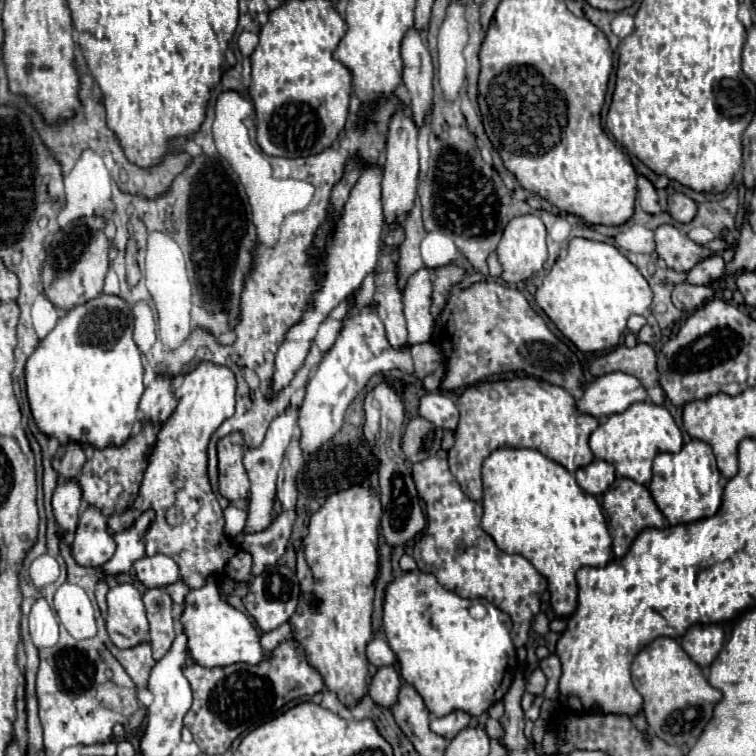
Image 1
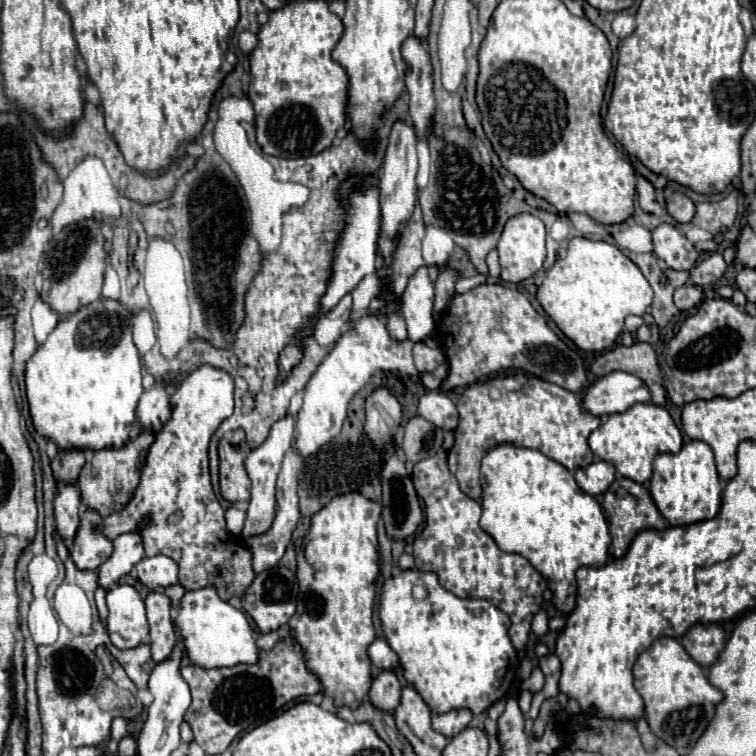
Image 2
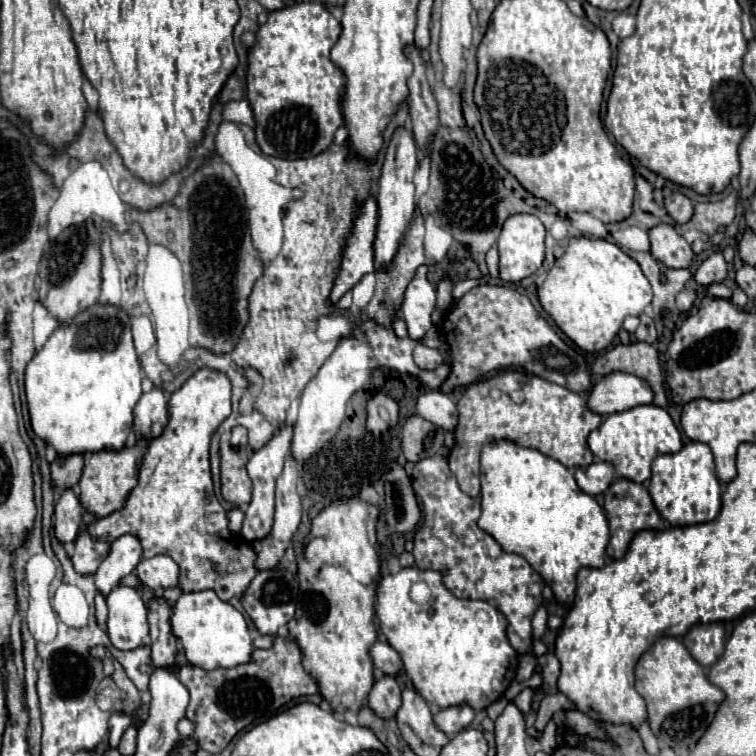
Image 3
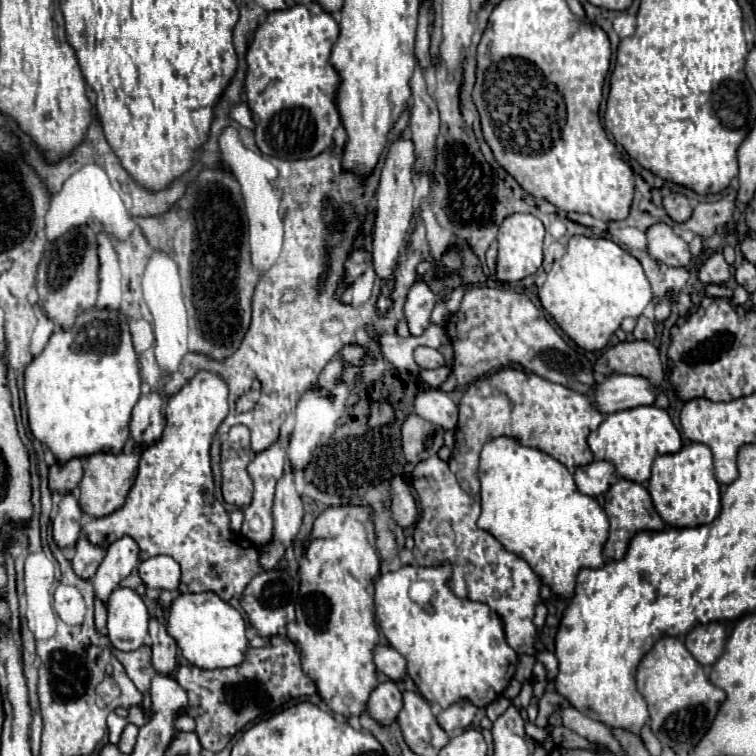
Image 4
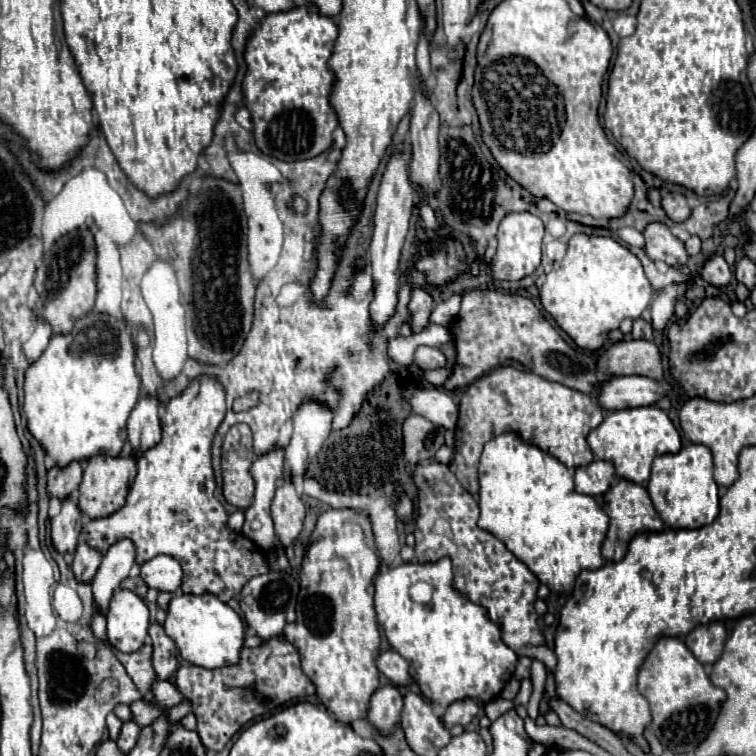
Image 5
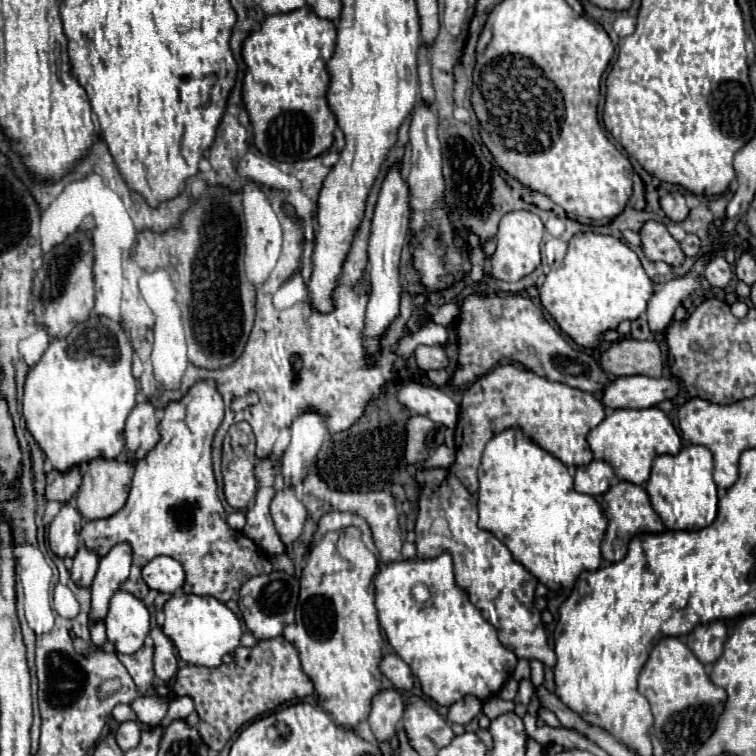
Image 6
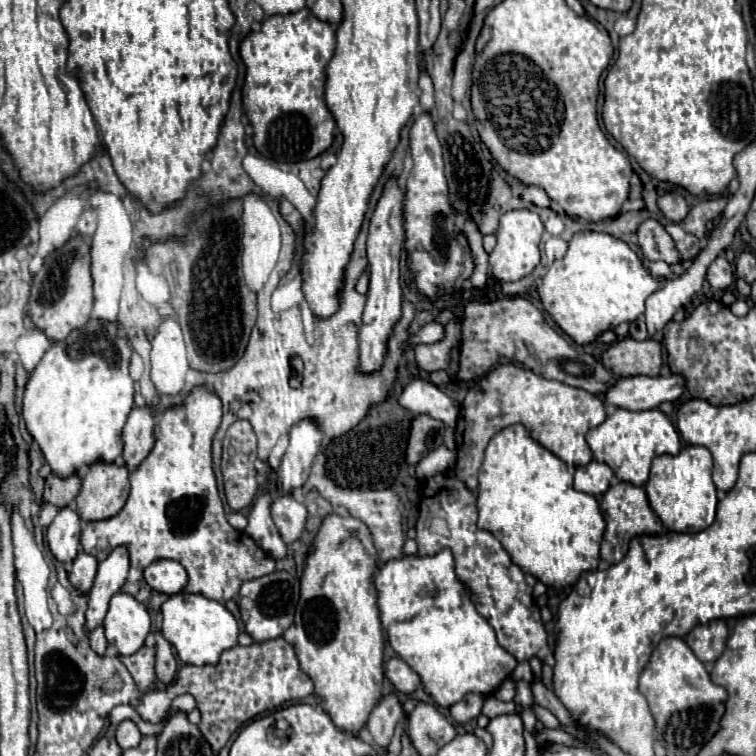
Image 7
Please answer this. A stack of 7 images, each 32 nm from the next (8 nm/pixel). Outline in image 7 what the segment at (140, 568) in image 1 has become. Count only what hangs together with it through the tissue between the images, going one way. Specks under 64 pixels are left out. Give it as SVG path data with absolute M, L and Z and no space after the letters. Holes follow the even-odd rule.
M156 560L150 566L146 566L142 574L152 590L168 596L182 592L182 588L188 582L186 570L176 560Z

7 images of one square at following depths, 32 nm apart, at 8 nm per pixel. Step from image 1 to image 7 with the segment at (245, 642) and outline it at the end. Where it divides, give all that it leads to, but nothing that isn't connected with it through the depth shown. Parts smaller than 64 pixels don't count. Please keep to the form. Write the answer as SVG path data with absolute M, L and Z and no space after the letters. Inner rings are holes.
M174 594L162 604L162 634L164 638L176 648L178 658L184 664L194 666L212 666L220 662L220 654L228 648L234 648L238 644L240 628L232 612L210 598L198 596L198 594Z

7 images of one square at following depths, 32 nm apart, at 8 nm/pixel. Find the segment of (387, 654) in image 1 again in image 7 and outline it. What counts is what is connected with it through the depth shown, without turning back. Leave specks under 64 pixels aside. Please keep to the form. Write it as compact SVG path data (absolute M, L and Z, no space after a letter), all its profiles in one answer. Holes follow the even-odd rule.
M392 656L388 662L384 662L384 674L394 684L394 688L404 694L412 694L420 684L418 674L398 656Z

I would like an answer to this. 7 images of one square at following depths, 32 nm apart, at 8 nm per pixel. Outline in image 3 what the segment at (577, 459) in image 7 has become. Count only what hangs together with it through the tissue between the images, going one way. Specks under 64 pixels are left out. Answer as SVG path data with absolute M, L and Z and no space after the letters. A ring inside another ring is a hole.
M504 372L470 384L458 400L458 412L460 422L454 430L456 444L450 450L448 464L458 478L460 490L472 498L480 496L480 452L484 444L512 440L544 452L568 470L576 470L592 464L592 450L586 438L602 422L598 414L588 410L584 396L540 378L526 378L522 372Z

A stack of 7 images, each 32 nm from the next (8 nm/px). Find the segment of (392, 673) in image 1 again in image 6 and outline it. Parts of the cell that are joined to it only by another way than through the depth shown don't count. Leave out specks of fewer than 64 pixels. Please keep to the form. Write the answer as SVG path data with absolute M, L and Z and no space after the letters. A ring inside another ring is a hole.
M388 688L388 690L380 690L374 696L368 724L376 740L390 740L394 736L394 730L402 718L402 712L404 712L404 702L398 690Z

